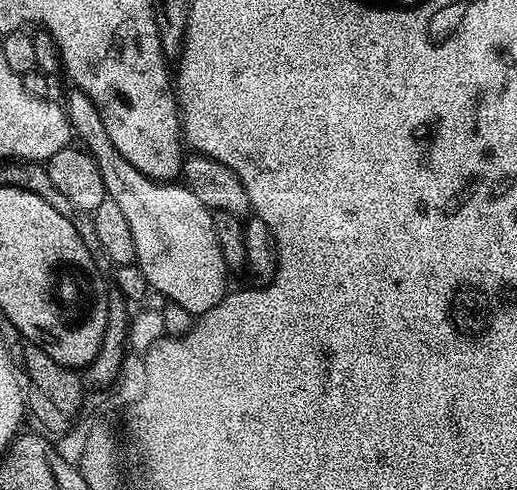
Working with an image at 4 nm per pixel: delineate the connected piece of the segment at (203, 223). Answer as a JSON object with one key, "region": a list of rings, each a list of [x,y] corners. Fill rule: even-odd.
{"region":[[[78,87],[70,89],[64,109],[69,120],[71,131],[77,141],[93,156],[103,177],[106,195],[114,200],[123,210],[132,231],[132,240],[136,245],[135,263],[144,272],[147,285],[154,291],[160,292],[169,302],[180,304],[182,308],[201,316],[215,307],[228,292],[229,266],[226,265],[220,244],[216,240],[213,213],[201,204],[195,194],[184,184],[174,182],[159,182],[134,168],[117,151],[116,146],[109,139],[108,130],[96,112],[96,106],[91,98]]]}

